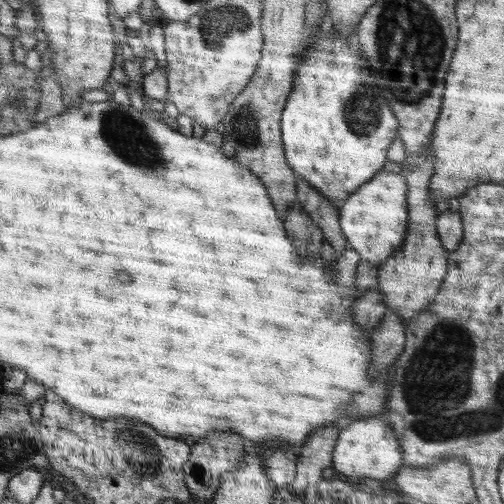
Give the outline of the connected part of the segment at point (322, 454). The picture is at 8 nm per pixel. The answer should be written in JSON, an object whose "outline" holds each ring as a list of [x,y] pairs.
{"outline":[[[342,420],[338,426],[324,428],[314,432],[308,440],[305,440],[299,459],[295,466],[295,480],[287,484],[284,494],[303,496],[303,492],[320,481],[322,471],[332,464],[332,451],[338,433],[350,424],[350,420]]]}

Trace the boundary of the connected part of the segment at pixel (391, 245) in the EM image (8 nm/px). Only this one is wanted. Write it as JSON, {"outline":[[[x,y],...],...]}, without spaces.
{"outline":[[[378,171],[367,183],[348,196],[339,208],[339,225],[350,248],[360,255],[361,262],[379,266],[395,254],[407,234],[408,189],[403,174]]]}

